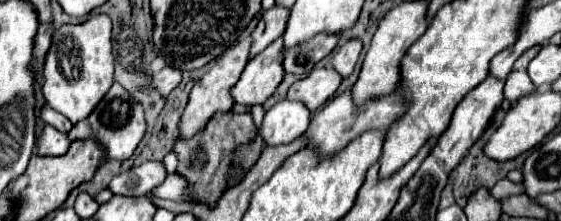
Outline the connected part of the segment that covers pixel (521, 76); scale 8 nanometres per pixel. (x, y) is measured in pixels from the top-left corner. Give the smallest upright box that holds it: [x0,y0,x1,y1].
[505,46,541,104]

